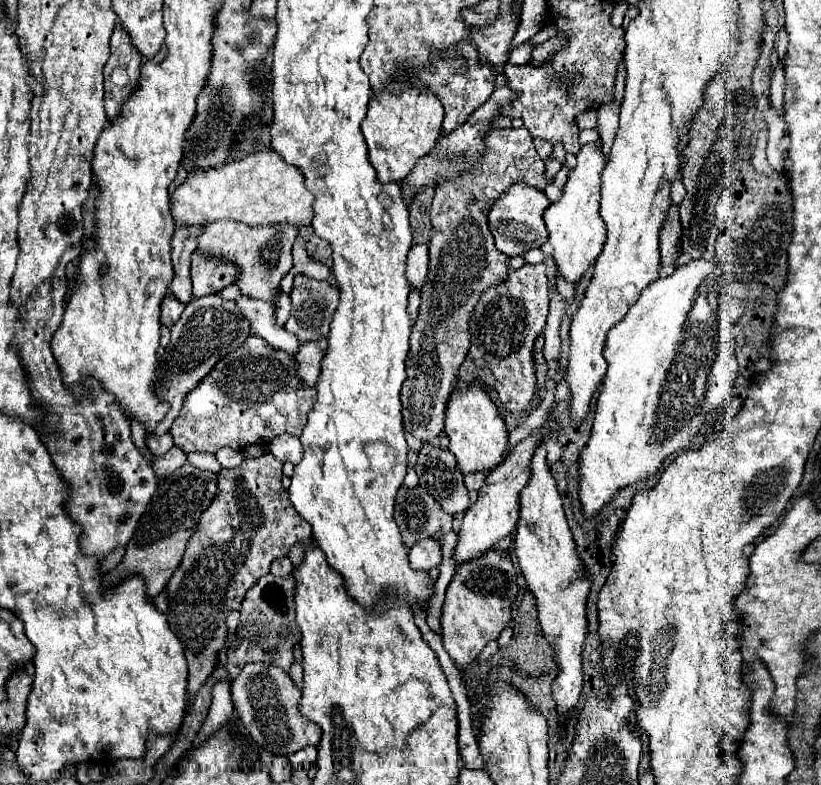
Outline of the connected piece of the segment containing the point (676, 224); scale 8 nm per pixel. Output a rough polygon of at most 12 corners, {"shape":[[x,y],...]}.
{"shape":[[670,204],[660,230],[662,264],[676,260],[678,204]]}

